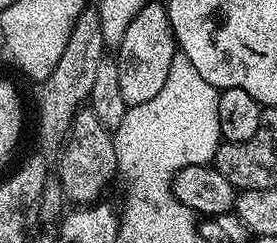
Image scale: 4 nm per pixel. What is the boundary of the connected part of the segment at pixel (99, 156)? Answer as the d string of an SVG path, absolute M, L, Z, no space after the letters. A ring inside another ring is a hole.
M79 110L74 115L74 120L68 125L69 132L65 137L65 141L60 149L60 157L58 160L58 177L57 183L61 185L63 197L67 201L70 200L74 206L90 206L95 202L101 201L102 191L110 184L110 179L115 179L118 171L118 163L116 162L116 146L111 129L104 126L104 122L100 122L100 118L96 118L96 114L89 110Z

